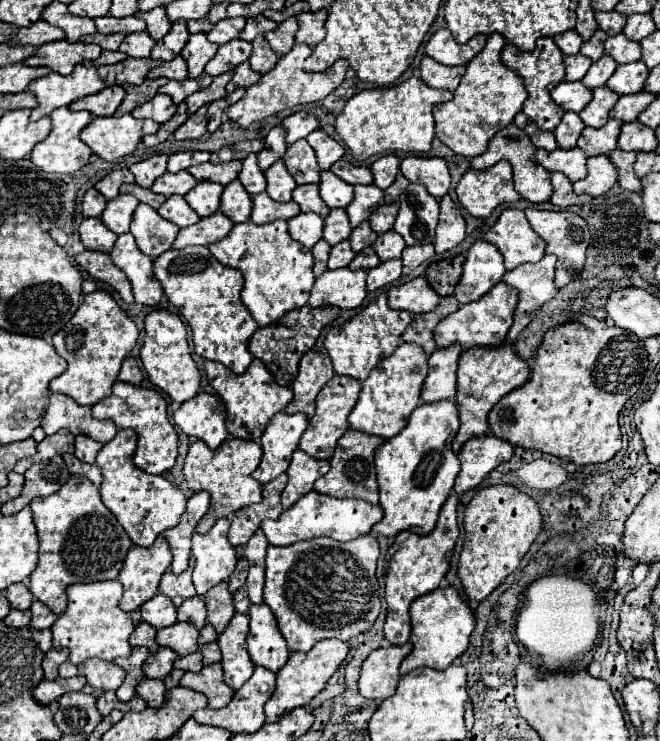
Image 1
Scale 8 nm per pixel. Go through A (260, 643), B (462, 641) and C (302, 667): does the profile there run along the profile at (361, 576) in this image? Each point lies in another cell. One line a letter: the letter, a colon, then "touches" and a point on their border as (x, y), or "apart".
A: touches (277, 626)
B: apart
C: touches (321, 640)

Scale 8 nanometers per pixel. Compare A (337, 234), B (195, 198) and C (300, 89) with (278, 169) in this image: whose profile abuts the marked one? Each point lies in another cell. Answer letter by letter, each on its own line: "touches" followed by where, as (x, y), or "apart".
A: apart
B: apart
C: apart

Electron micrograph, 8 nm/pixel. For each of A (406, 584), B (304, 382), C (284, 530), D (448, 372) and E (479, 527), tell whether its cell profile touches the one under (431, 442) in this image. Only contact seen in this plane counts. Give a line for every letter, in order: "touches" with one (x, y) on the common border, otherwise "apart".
A: touches (434, 525)
B: apart
C: touches (380, 519)
D: touches (438, 400)
E: apart

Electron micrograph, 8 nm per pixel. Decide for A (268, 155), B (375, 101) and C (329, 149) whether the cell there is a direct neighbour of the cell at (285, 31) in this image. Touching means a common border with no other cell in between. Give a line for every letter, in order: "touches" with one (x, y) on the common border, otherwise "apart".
A: apart
B: apart
C: apart

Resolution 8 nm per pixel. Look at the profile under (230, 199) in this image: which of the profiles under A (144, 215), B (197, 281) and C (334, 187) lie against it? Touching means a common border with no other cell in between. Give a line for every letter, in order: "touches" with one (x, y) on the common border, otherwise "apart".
A: apart
B: apart
C: apart

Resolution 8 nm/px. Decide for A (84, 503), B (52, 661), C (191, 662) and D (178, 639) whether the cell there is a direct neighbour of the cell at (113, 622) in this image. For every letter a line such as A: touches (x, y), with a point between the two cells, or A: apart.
A: touches (81, 582)
B: touches (63, 648)
C: apart
D: apart

